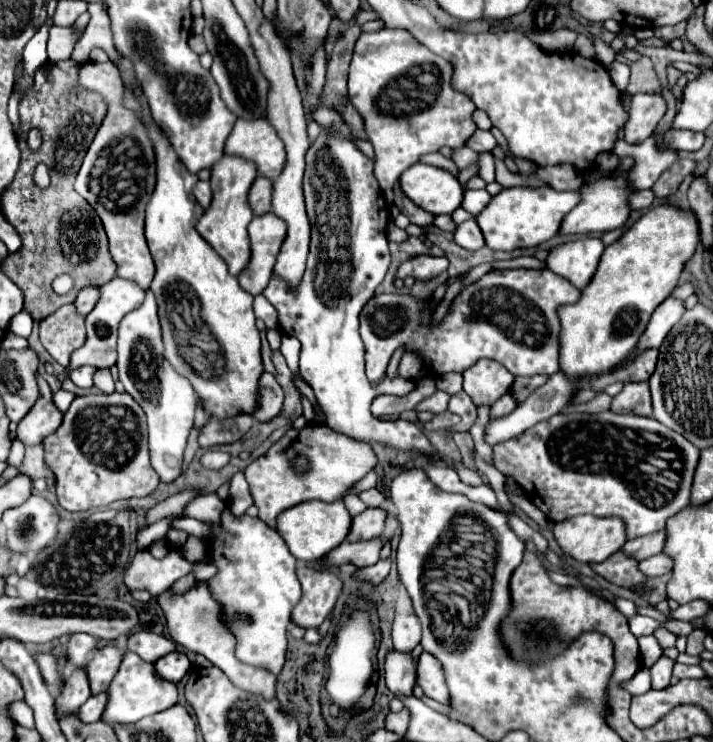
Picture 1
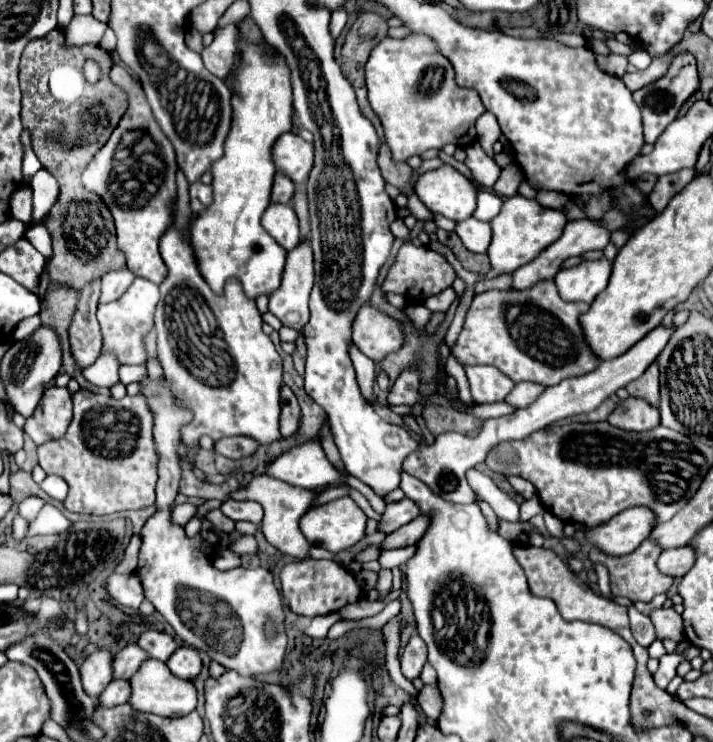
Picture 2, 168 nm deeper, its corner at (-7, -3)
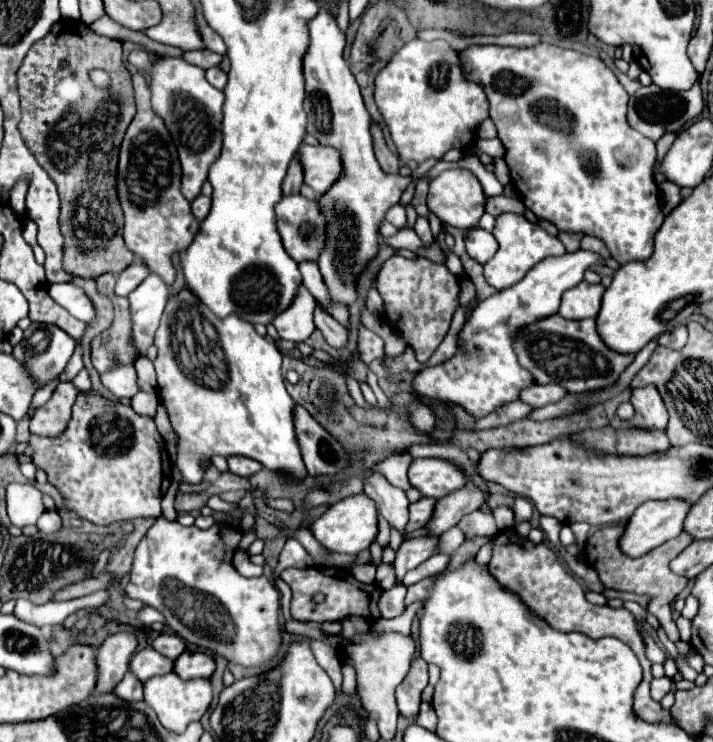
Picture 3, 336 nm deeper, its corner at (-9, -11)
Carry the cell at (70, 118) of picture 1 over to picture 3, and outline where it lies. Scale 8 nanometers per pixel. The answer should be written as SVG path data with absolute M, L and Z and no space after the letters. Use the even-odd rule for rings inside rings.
M60 20L50 30L50 36L32 44L26 54L20 70L18 70L18 92L22 104L22 124L20 134L28 150L36 156L38 164L48 172L52 180L56 180L62 212L60 212L60 232L64 236L64 270L72 276L80 278L98 278L106 272L120 274L126 266L132 264L134 254L124 246L122 240L122 208L118 208L118 196L114 188L116 180L116 164L118 164L118 148L122 144L124 132L136 114L134 92L130 82L130 72L122 62L122 42L98 36L80 20ZM82 56L82 94L78 90L78 70L76 60ZM102 68L112 78L112 88L106 92L92 86L88 78L88 70Z

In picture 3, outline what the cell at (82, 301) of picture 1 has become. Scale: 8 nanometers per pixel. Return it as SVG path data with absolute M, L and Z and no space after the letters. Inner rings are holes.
M136 258L124 272L118 274L118 280L116 280L116 294L118 296L128 296L150 272L146 272L144 264Z

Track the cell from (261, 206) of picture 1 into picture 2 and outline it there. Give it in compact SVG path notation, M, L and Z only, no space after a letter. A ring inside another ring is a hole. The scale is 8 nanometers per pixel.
M276 172L274 186L272 186L272 202L288 204L294 192L296 192L296 184L288 176L284 176L284 172Z

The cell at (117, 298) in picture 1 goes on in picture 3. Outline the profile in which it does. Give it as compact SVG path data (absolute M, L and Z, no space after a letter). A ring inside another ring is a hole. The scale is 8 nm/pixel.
M150 274L134 292L128 294L128 302L130 302L130 318L132 318L132 342L136 348L136 358L146 356L146 350L152 346L154 340L154 332L158 328L160 316L164 312L166 306L166 298L168 298L168 286L154 274Z

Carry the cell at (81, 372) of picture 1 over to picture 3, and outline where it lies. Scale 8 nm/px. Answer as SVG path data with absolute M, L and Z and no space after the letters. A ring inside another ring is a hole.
M116 362L108 372L100 374L100 380L104 388L116 398L132 398L140 390L136 384L136 370L132 364Z

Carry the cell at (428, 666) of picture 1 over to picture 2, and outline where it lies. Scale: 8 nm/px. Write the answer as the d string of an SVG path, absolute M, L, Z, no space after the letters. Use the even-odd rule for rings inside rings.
M430 684L430 686L422 688L422 692L418 694L418 704L428 718L436 720L440 716L438 712L442 712L442 700L440 700L436 684Z

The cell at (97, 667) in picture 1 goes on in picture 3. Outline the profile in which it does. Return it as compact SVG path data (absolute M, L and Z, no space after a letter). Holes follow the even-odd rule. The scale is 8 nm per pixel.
M144 648L140 652L136 652L128 664L128 670L140 680L140 682L146 682L148 678L152 676L158 676L158 674L166 674L166 672L172 672L172 662L166 660L166 656L154 652L154 648Z

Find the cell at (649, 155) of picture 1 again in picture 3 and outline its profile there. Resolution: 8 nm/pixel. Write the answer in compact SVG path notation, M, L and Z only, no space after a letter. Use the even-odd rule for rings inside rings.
M512 212L500 214L496 218L496 226L494 226L492 234L498 240L498 252L484 264L484 278L496 290L510 288L512 284L516 284L518 280L522 280L524 274L534 264L538 264L540 260L544 260L546 256L560 256L560 254L566 252L564 244L556 236L550 236L538 224L528 222L522 214L512 214Z

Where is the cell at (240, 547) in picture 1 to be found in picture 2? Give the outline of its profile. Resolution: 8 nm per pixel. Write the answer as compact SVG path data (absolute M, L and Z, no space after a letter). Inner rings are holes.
M184 503L175 506L172 509L171 518L173 523L185 526L197 512L197 506L191 503Z

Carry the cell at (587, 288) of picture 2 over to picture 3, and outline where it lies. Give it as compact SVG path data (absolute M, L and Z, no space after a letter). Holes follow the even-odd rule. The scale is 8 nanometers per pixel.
M582 280L574 288L566 290L562 294L562 304L558 314L562 318L570 320L584 320L584 318L594 318L600 310L600 300L604 294L602 284L590 284Z

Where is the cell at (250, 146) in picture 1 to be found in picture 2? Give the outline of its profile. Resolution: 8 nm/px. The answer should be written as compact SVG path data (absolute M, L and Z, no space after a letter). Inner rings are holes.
M288 132L274 144L272 156L276 168L288 174L296 184L304 184L308 180L308 172L314 164L314 146L310 142Z

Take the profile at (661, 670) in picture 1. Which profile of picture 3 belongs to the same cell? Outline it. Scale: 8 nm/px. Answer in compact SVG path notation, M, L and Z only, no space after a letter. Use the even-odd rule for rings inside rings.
M662 676L662 678L654 678L652 680L652 698L654 700L662 700L662 696L666 696L672 688L672 678Z

